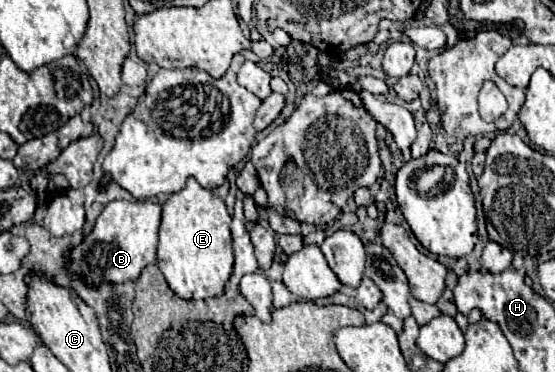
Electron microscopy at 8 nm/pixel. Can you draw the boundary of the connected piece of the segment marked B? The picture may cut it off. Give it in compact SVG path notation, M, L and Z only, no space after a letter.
M113 200L109 202L97 218L93 232L71 250L69 268L83 276L87 284L99 282L127 282L137 280L141 270L155 264L157 256L161 204L149 200Z

